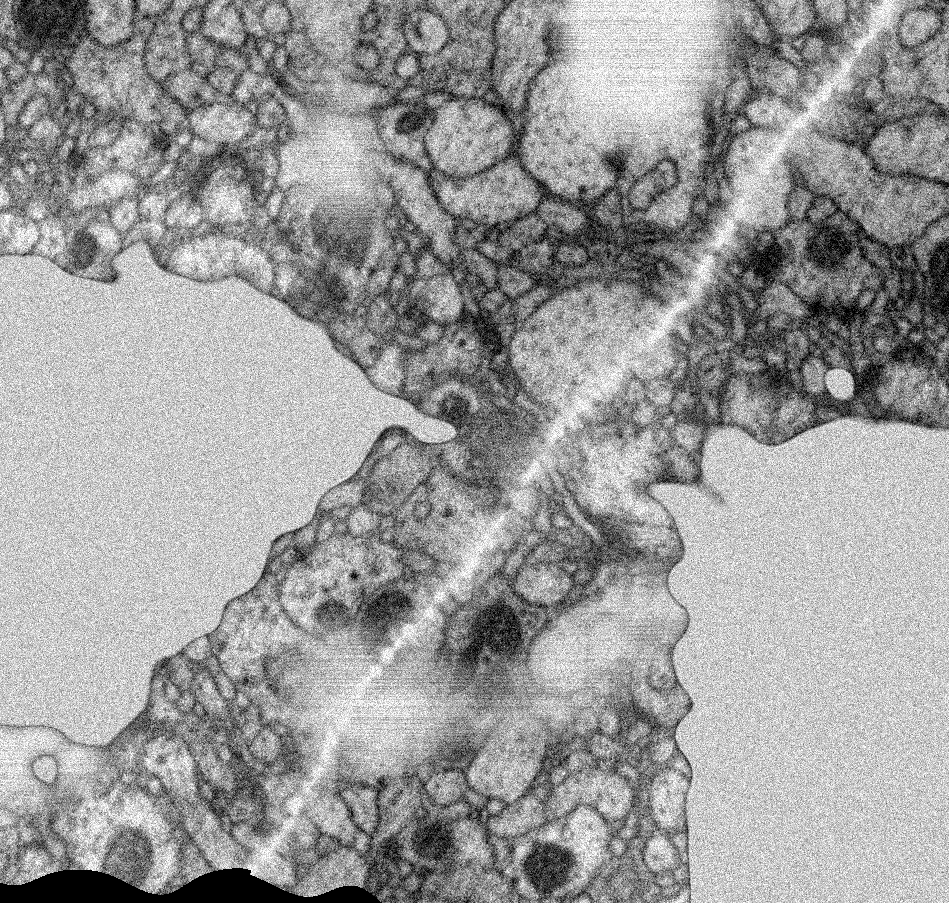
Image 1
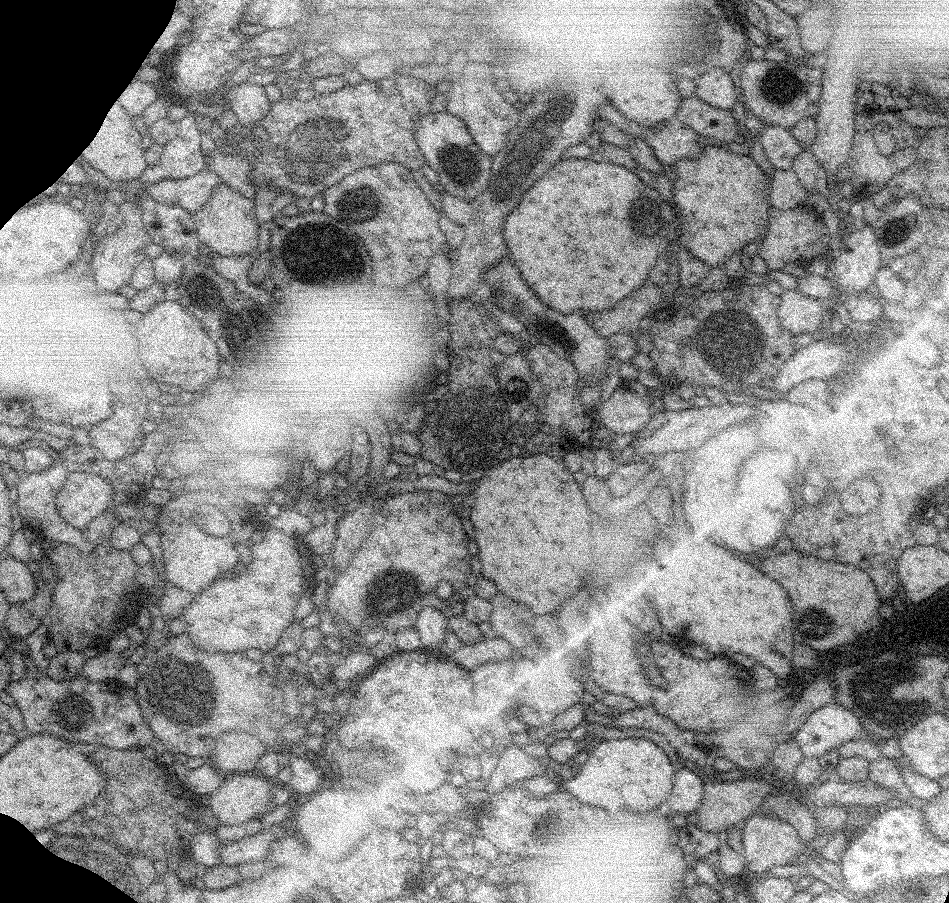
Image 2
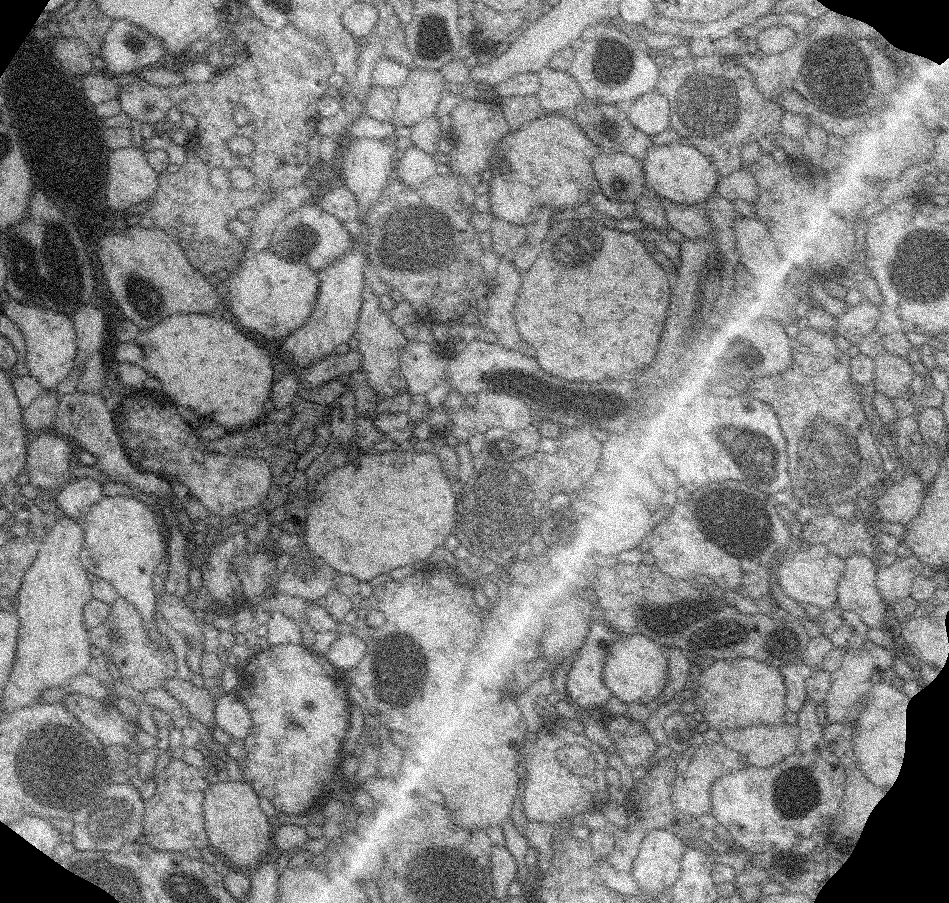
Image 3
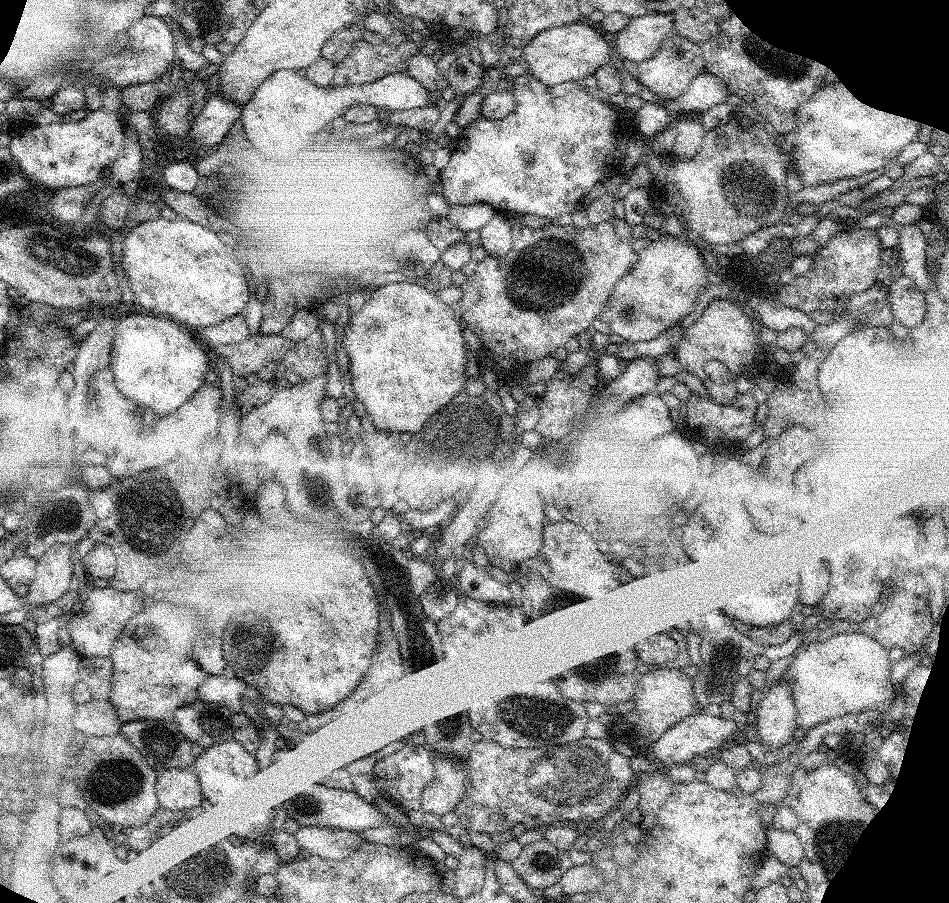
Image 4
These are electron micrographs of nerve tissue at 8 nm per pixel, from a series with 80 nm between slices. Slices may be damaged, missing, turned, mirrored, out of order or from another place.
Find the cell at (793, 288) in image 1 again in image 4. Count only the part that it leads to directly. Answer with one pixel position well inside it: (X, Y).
(366, 63)

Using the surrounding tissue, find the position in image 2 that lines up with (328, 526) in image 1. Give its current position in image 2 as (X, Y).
(442, 232)

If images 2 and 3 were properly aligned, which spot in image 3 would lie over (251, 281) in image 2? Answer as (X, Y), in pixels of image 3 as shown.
(751, 594)

